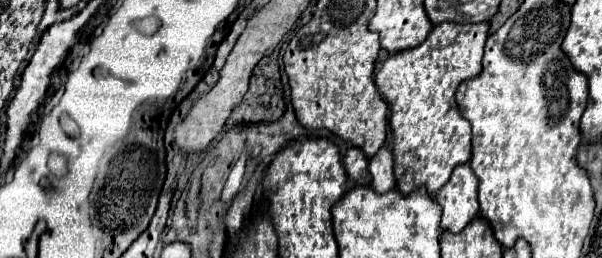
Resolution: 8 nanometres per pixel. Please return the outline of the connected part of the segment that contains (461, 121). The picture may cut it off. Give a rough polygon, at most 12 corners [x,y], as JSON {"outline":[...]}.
{"outline":[[443,22],[391,54],[403,194],[435,194],[471,158],[455,90],[481,72],[489,22]]}

